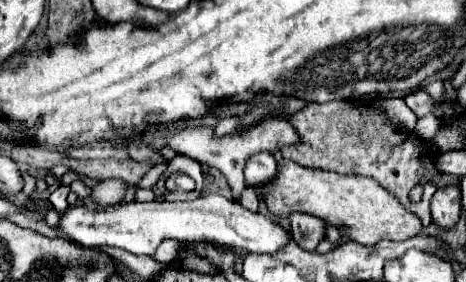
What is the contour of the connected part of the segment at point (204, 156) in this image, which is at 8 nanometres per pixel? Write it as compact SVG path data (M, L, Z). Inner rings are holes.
M266 118L264 122L256 124L254 128L240 132L240 134L228 134L222 138L214 138L212 128L178 128L174 132L168 134L168 146L172 146L174 152L178 154L186 154L202 164L214 166L218 168L232 190L232 200L238 202L240 194L246 190L246 182L244 182L244 164L246 164L246 156L252 156L254 152L276 152L280 150L284 144L292 144L298 142L298 134L294 132L292 124L286 118Z

